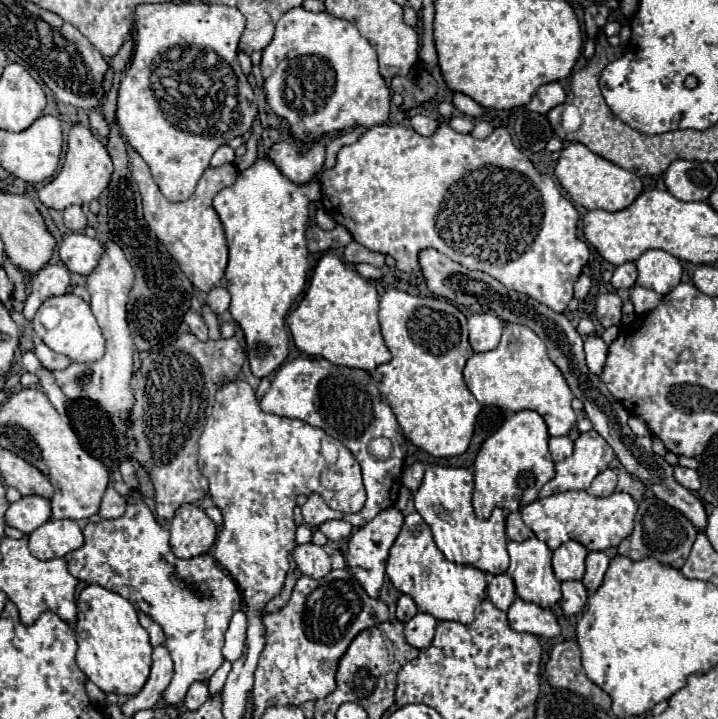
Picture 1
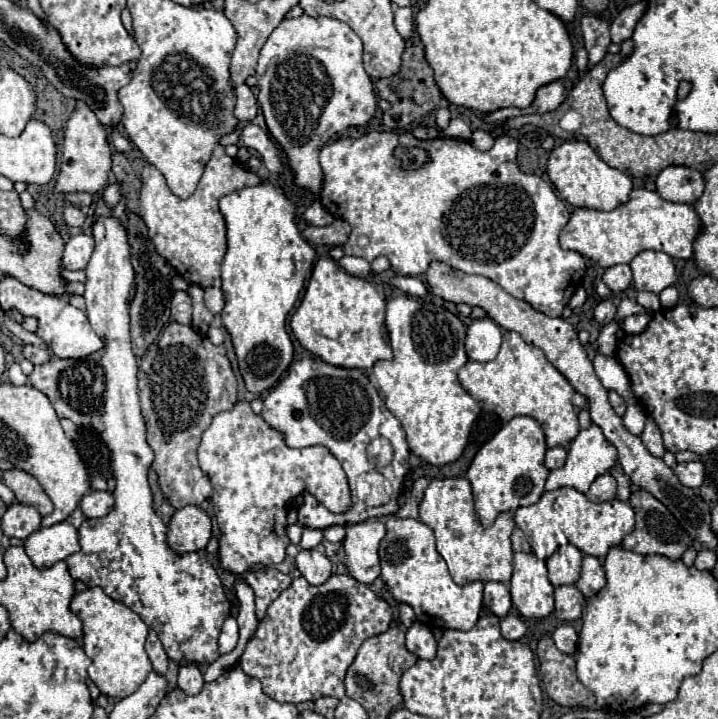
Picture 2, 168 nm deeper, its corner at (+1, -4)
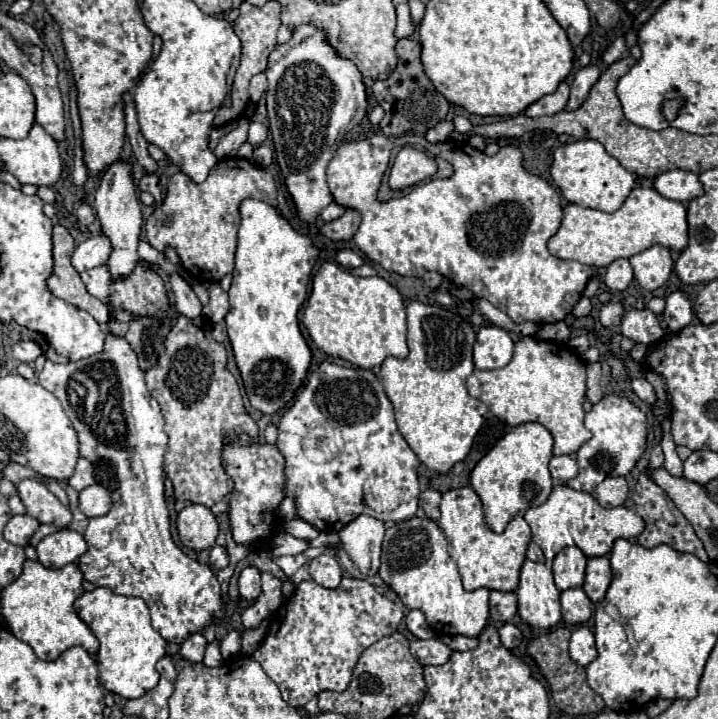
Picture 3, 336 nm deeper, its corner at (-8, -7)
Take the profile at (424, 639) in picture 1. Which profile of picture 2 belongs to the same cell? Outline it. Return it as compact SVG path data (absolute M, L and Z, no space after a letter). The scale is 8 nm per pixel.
M413 622L413 626L407 630L407 650L413 652L417 658L431 660L437 652L437 640L425 624Z

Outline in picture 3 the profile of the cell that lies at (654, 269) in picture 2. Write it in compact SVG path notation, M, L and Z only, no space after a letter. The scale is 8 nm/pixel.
M652 245L646 251L632 255L630 265L634 269L634 279L648 291L662 287L674 269L674 259L668 247Z

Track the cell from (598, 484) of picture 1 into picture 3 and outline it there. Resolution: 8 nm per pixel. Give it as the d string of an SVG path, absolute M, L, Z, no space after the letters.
M606 477L598 487L594 497L602 507L618 507L628 497L628 483L624 477Z

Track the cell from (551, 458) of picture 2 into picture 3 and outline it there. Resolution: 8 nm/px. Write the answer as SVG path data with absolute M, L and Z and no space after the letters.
M560 455L560 457L552 457L550 461L550 473L554 479L558 481L570 481L578 475L578 465L576 459L570 455Z

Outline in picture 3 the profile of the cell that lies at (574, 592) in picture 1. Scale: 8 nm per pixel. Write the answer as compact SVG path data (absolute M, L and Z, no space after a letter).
M566 589L560 595L562 619L568 625L582 625L592 615L592 601L582 589Z

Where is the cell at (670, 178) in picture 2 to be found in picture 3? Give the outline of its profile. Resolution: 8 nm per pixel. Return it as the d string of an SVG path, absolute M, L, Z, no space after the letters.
M674 169L658 175L654 179L654 189L672 201L688 203L690 199L702 195L702 183L698 181L698 175L684 169Z

